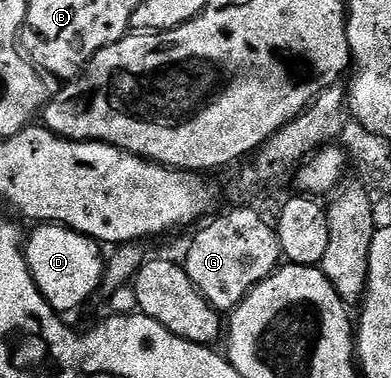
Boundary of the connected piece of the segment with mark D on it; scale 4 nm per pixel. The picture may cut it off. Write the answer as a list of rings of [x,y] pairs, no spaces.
[[[37,225],[32,229],[34,231],[30,235],[28,232],[23,250],[35,285],[41,290],[41,296],[58,313],[79,310],[97,290],[102,290],[107,262],[106,256],[101,256],[102,244],[60,225]]]

